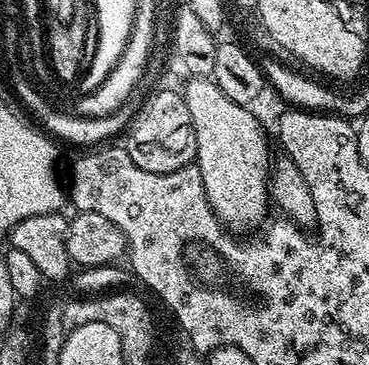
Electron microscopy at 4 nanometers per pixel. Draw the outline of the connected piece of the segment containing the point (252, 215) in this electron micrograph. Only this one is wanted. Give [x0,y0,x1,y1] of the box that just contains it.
[182,77,270,232]

